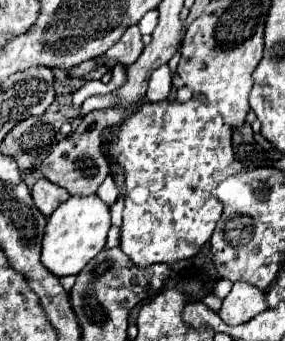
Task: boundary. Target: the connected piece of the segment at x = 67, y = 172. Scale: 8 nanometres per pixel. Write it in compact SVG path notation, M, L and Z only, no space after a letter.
M136 106L130 107L128 111L120 111L116 108L96 109L90 111L86 117L82 117L82 123L78 125L78 129L74 133L70 133L68 137L64 137L62 141L58 141L54 147L50 147L46 159L40 165L42 175L64 187L70 195L94 195L94 191L98 189L98 183L102 183L102 179L106 179L106 175L110 173L110 161L106 161L106 157L102 155L102 147L100 147L100 135L106 127L118 126L124 116L131 115Z

